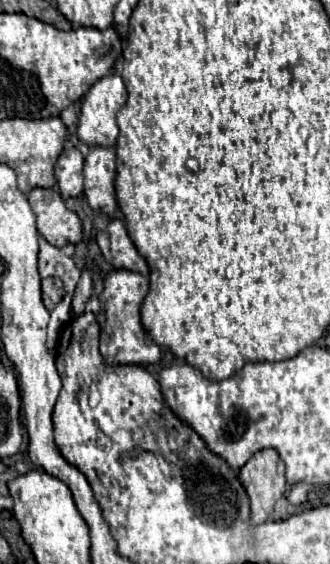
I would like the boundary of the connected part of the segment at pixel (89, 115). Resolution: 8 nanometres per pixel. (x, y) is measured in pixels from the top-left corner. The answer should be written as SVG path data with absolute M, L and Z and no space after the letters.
M118 73L96 81L82 101L78 137L86 145L114 147L118 137L116 113L126 103L126 87Z

